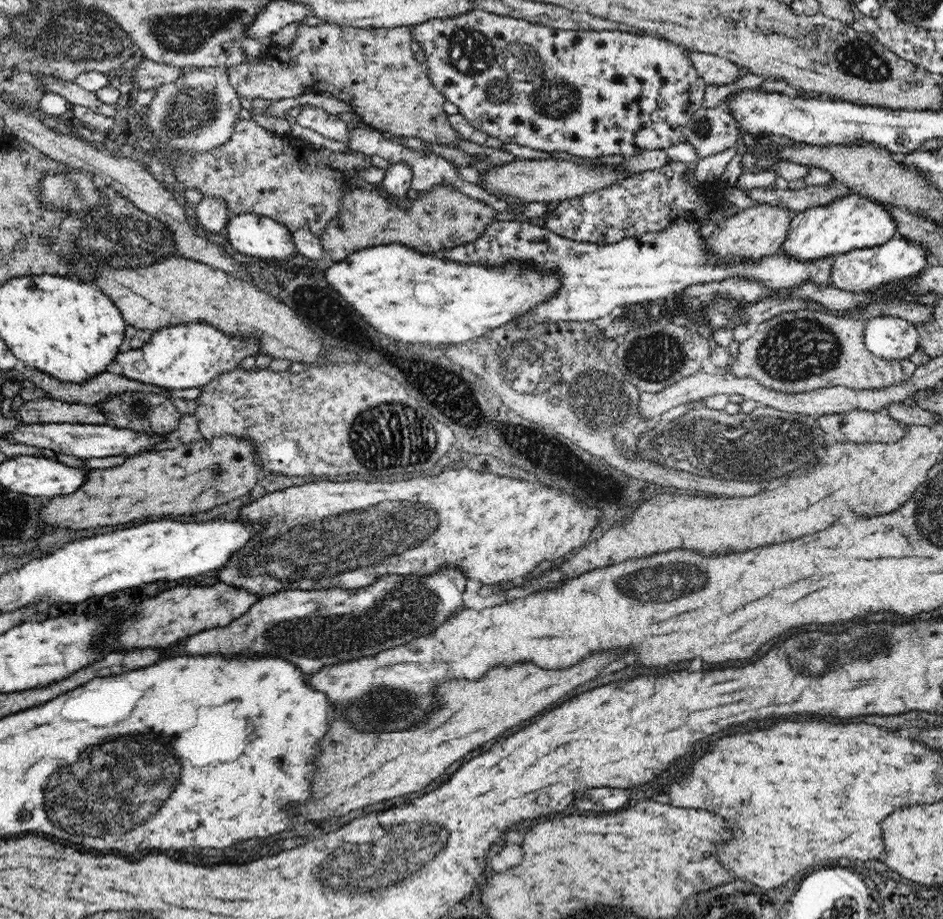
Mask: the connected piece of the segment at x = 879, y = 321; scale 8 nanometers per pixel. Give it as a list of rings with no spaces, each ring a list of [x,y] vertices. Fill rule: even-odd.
[[[879,316],[865,321],[866,348],[886,360],[902,360],[919,347],[917,326],[898,316]]]

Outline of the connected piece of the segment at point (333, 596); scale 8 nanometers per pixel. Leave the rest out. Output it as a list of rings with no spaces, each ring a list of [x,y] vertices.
[[[442,568],[428,576],[406,576],[390,574],[378,578],[370,586],[342,589],[338,587],[320,590],[296,589],[281,590],[261,597],[256,604],[250,606],[237,620],[225,628],[212,628],[187,637],[180,644],[166,648],[168,656],[178,654],[208,654],[220,652],[220,655],[240,657],[240,654],[258,654],[258,656],[278,657],[300,666],[302,672],[318,672],[324,666],[358,660],[364,656],[376,656],[382,650],[390,650],[394,646],[402,646],[412,642],[418,636],[434,632],[444,624],[446,618],[462,604],[462,594],[466,590],[466,574],[458,568]]]

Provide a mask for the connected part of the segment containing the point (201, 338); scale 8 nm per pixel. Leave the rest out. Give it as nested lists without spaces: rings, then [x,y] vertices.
[[[196,321],[195,323],[166,325],[164,328],[159,328],[151,334],[151,339],[142,346],[132,350],[130,348],[122,349],[116,355],[116,362],[122,367],[124,377],[140,381],[144,384],[156,385],[160,388],[180,389],[203,387],[211,380],[230,372],[239,367],[240,362],[246,356],[257,356],[260,352],[260,339],[250,333],[249,335],[230,335],[220,329],[216,329],[214,325],[206,323],[206,321]]]

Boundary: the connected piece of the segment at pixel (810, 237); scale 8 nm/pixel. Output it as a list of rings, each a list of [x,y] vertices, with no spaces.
[[[850,193],[828,206],[793,213],[781,252],[800,261],[811,261],[835,257],[858,248],[874,248],[897,235],[896,221],[888,209],[859,193]]]

